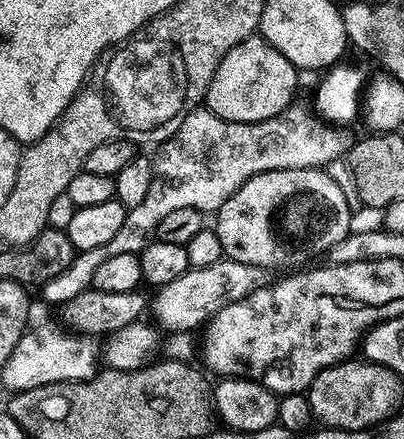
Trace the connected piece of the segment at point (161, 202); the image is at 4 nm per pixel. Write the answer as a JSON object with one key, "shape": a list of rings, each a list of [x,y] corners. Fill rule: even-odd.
{"shape":[[[294,105],[267,121],[236,123],[223,121],[208,109],[192,111],[172,137],[156,148],[157,159],[152,160],[153,180],[147,197],[126,210],[119,233],[99,249],[76,252],[71,265],[67,265],[59,277],[51,277],[51,281],[40,284],[42,297],[49,303],[69,304],[79,293],[92,288],[95,269],[99,269],[103,261],[115,257],[115,253],[140,253],[151,241],[159,221],[175,209],[216,213],[231,193],[259,173],[304,167],[328,168],[328,163],[346,154],[347,142],[334,126],[316,127],[314,116],[310,115],[300,105]]]}

